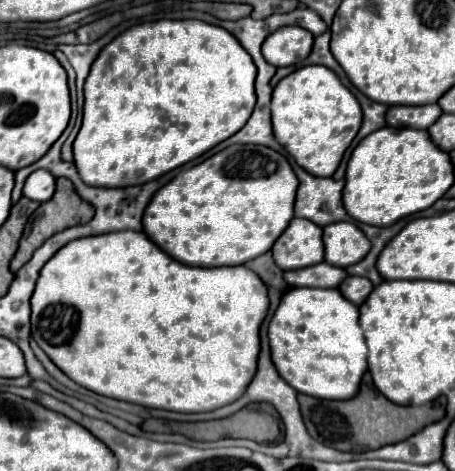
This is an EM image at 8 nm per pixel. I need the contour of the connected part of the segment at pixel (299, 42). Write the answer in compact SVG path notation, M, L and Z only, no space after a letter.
M284 26L272 32L264 44L262 54L272 66L292 66L302 62L314 44L314 36L298 26Z

